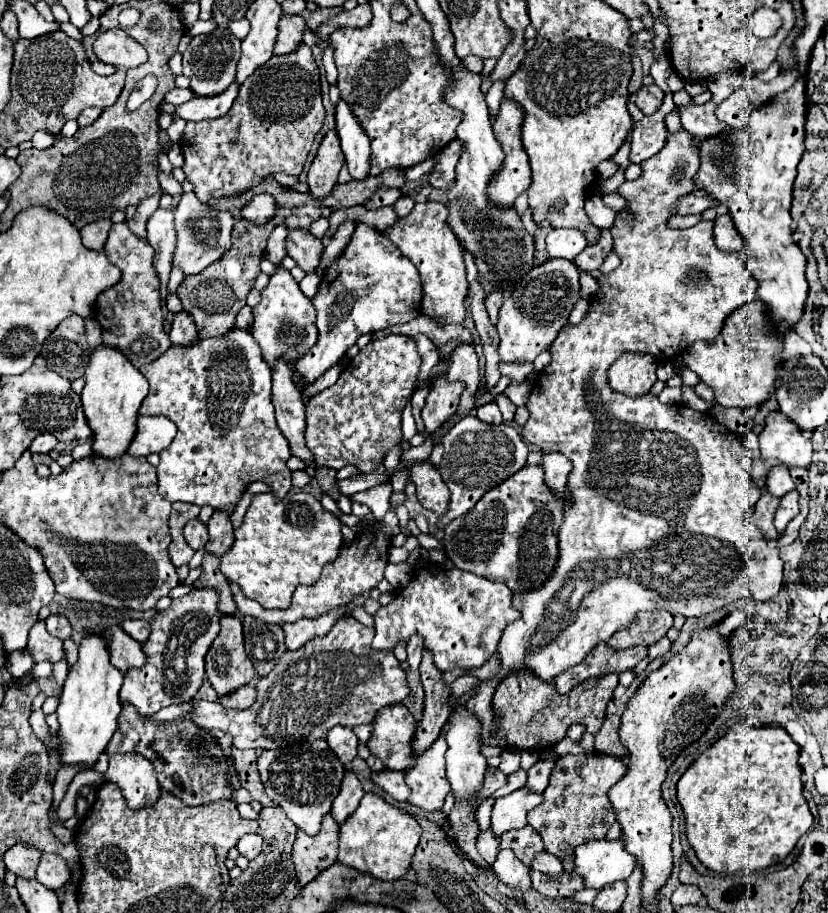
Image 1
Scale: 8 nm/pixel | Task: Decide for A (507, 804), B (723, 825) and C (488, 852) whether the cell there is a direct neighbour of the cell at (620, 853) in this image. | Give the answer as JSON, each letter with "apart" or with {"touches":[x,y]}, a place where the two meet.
{"A":"apart","B":"apart","C":"apart"}

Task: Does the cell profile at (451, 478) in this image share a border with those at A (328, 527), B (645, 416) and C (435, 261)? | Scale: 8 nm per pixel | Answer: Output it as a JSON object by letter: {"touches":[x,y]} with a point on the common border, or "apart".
{"A":"apart","B":{"touches":[524,439]},"C":"apart"}

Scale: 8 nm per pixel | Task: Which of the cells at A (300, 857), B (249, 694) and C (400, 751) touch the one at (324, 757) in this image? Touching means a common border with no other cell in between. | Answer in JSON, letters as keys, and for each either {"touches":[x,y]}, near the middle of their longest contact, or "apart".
{"A":{"touches":[319,829]},"B":"apart","C":"apart"}

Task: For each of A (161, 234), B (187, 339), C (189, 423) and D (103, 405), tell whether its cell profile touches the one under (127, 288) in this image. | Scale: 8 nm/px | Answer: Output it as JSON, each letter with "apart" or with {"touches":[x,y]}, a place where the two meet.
{"A":{"touches":[155,267]},"B":{"touches":[169,339]},"C":{"touches":[156,358]},"D":{"touches":[123,354]}}

